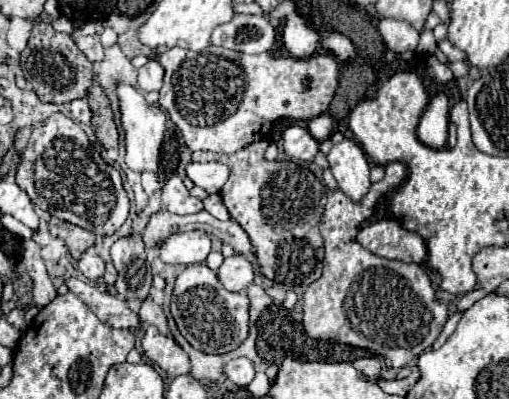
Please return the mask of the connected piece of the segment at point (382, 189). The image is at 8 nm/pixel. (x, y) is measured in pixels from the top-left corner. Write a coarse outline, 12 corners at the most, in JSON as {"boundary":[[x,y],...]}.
{"boundary":[[405,166],[357,204],[327,192],[323,274],[303,294],[311,338],[397,370],[449,318],[417,264],[355,240]]}

